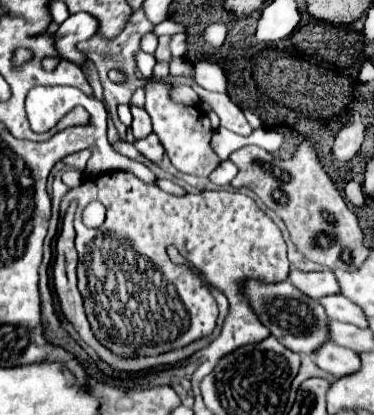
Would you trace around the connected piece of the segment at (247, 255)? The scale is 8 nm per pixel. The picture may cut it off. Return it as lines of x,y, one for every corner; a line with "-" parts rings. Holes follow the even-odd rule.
113,171
113,173
103,173
103,175
97,175
97,177
87,177
87,179
83,181
83,185
79,185
79,187
72,188
71,191
68,191
60,203
59,212
65,213
67,207
69,207
69,203
71,203
73,199
79,201
79,207
77,207
77,213
75,213
75,231
77,231
75,247
77,247
77,253
79,253
79,267
77,267
79,291
81,291
81,295
83,295
87,319
89,319
89,323
91,323
91,327
93,327
97,339
99,339
105,347
109,347
113,353
117,353
117,355
121,355
121,357
131,357
131,355
157,355
157,353
165,353
165,351
171,351
171,349
185,347
185,345
189,345
189,343
193,343
193,341
197,341
197,339
209,335
209,333
215,329
215,323
217,323
218,306
215,299
211,297
210,287
207,283
204,283
203,279
199,279
199,277
201,277
199,273
201,273
211,285
217,285
217,287
225,293
229,301
229,315
227,315
227,319
225,319
225,323
223,323
223,327
221,327
221,333
219,333
219,337
215,339
213,347
205,349
205,353
203,353
203,355
205,355
205,361
215,361
215,363
217,363
219,357
223,357
225,353
231,353
231,349
237,349
239,345
251,345
251,343
255,343
255,341
263,341
263,337
269,335
269,333
267,333
267,327
265,327
259,319
255,319
255,313
251,313
251,307
247,305
247,301
243,301
243,281
247,281
247,279
251,279
251,277
261,279
261,281
283,281
283,279
287,279
287,273
289,273
287,245
285,245
285,241
283,241
283,235
281,235
279,227
257,207
257,203
255,203
251,197
247,197
247,195
243,195
243,193
233,193
233,191
201,191
201,193
195,193
195,195
193,195
193,193
187,193
187,195
183,195
183,197
177,197
177,195
171,195
171,193
161,191
161,189
155,187
155,185
143,183
143,181
137,179
133,173
-
91,201
99,201
99,203
103,203
105,209
107,209
107,215
105,215
103,225
101,225
99,229
95,229
95,231
93,231
93,229
87,229
87,227
83,225
83,221
81,221
81,213
83,213
83,209
85,209
-
171,243
179,249
179,253
181,253
199,273
193,271
191,265
175,265
175,263
171,263
171,259
169,259
169,255
167,255
167,245
171,245

